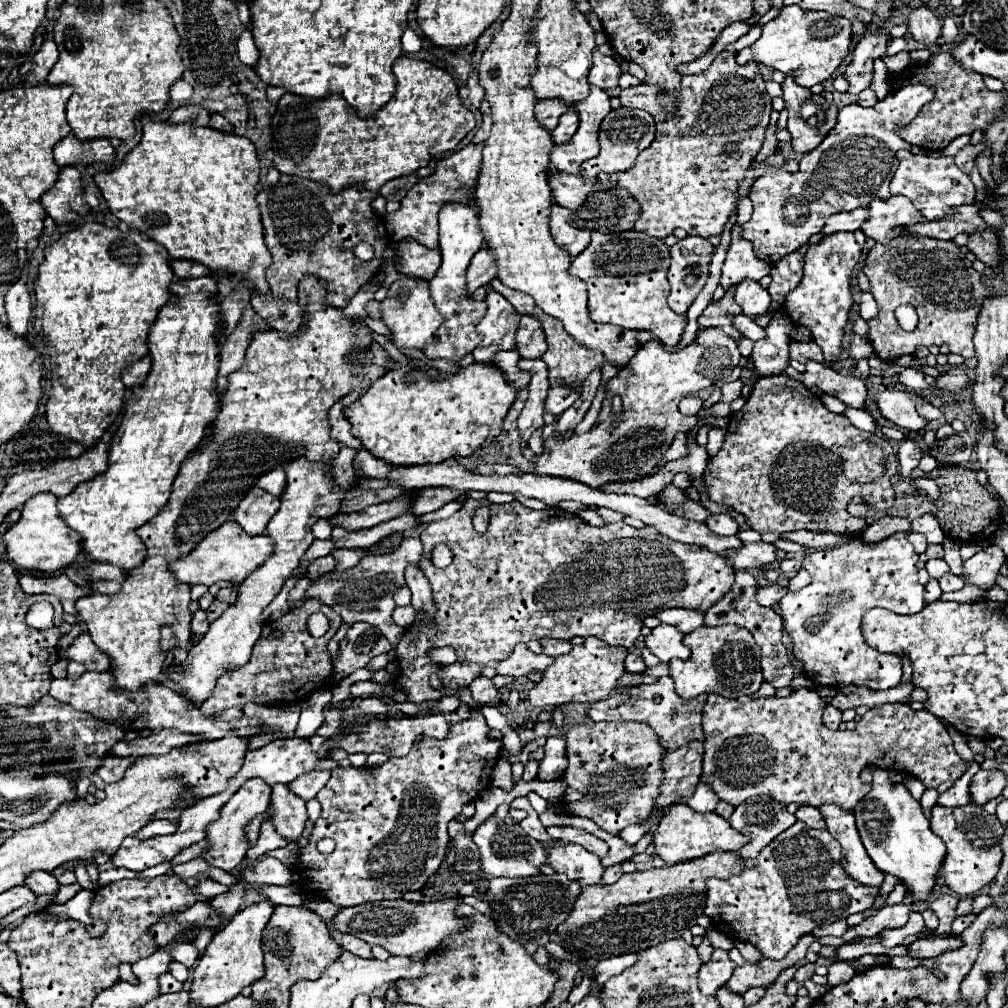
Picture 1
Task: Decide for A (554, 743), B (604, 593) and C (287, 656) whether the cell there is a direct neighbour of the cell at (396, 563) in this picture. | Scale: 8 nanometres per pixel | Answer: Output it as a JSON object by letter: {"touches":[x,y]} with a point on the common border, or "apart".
{"A":"apart","B":{"touches":[422,550]},"C":{"touches":[328,606]}}

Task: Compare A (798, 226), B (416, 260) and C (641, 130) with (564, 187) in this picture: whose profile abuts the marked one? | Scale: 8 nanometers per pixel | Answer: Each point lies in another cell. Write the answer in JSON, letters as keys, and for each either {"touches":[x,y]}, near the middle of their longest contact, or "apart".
{"A":"apart","B":"apart","C":{"touches":[587,179]}}

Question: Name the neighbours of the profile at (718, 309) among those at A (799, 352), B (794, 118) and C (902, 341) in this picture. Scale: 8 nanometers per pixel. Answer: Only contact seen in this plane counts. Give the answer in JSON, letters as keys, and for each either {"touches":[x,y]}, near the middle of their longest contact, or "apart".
{"A":"apart","B":"apart","C":"apart"}

